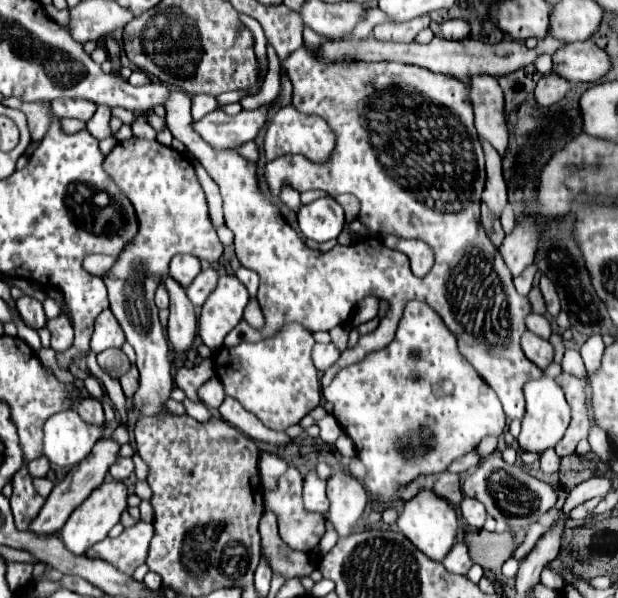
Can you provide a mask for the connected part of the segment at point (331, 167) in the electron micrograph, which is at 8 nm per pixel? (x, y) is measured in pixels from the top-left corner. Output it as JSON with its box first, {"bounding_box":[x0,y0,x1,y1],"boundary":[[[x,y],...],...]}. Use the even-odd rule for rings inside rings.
{"bounding_box":[165,46,543,420],"boundary":[[[307,46],[287,56],[281,62],[281,66],[287,68],[289,78],[293,82],[293,108],[301,114],[323,118],[329,124],[329,128],[335,130],[335,150],[331,152],[327,162],[311,162],[303,154],[283,156],[273,162],[267,162],[265,176],[271,192],[279,194],[283,182],[287,180],[297,192],[323,190],[333,198],[345,192],[353,194],[361,202],[359,220],[371,232],[395,234],[403,238],[419,238],[433,248],[435,264],[427,272],[427,276],[419,280],[409,268],[409,258],[397,250],[389,250],[387,246],[383,246],[379,238],[365,238],[349,246],[337,244],[329,252],[307,248],[305,242],[297,236],[297,232],[287,224],[281,210],[261,194],[259,180],[257,180],[257,164],[251,160],[245,160],[239,154],[221,152],[221,150],[215,150],[213,146],[207,146],[207,142],[203,142],[203,138],[199,138],[199,134],[191,130],[191,122],[193,122],[189,112],[191,96],[181,90],[173,90],[165,106],[167,126],[171,134],[185,144],[185,148],[201,162],[207,174],[221,188],[225,224],[235,234],[235,254],[245,268],[255,270],[260,278],[257,300],[265,316],[263,330],[255,330],[247,322],[239,322],[225,336],[225,346],[237,346],[241,342],[259,342],[263,338],[273,338],[281,330],[281,326],[291,322],[299,322],[309,332],[331,330],[339,324],[345,324],[354,306],[365,296],[374,295],[380,300],[387,300],[390,307],[385,317],[381,318],[379,328],[373,330],[369,336],[361,336],[353,348],[343,350],[337,364],[323,374],[321,384],[329,386],[329,382],[339,372],[339,368],[363,360],[363,356],[367,356],[369,352],[385,348],[395,336],[405,304],[411,300],[423,300],[443,318],[447,328],[455,334],[461,356],[495,390],[507,418],[521,420],[523,386],[533,378],[541,378],[543,370],[537,368],[531,360],[527,360],[519,344],[523,332],[527,330],[525,318],[531,314],[531,304],[527,296],[517,294],[513,286],[513,276],[507,264],[503,262],[499,252],[493,250],[493,244],[487,238],[479,220],[481,192],[485,186],[485,156],[477,140],[477,130],[473,126],[473,106],[467,90],[469,84],[447,74],[435,74],[427,68],[397,64],[397,62],[327,64],[327,62],[319,62]]]}

